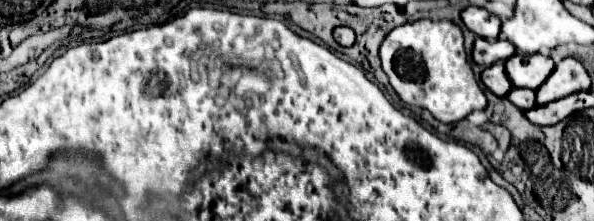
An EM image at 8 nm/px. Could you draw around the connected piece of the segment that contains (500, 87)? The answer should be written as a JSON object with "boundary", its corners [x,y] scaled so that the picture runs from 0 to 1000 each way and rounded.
{"boundary":[[[837,281],[837,290],[823,299],[823,308],[816,308],[813,335],[810,335],[810,371],[813,371],[833,434],[850,434],[850,425],[864,398],[860,371],[857,371],[857,353],[854,353],[854,335],[850,335],[847,281]]]}

